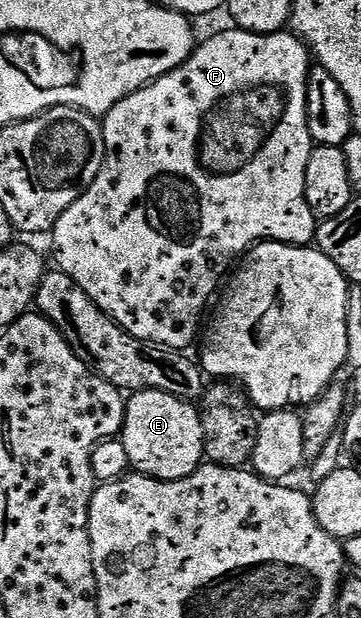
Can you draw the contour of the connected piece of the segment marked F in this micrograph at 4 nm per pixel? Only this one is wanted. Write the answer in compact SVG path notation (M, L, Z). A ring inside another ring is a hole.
M229 27L226 33L215 34L206 45L198 44L192 57L178 69L172 69L167 76L123 98L104 114L105 147L108 150L105 166L92 187L75 203L71 203L68 211L59 218L51 230L51 238L53 249L57 252L56 268L75 279L75 283L87 291L89 298L109 317L114 317L125 332L150 345L178 351L188 350L188 345L196 339L201 329L205 308L212 303L221 280L230 276L234 266L254 245L266 241L283 241L287 245L305 247L316 238L319 221L314 217L305 194L307 167L315 148L309 130L309 57L311 61L310 46L292 31L249 33L245 29Z

